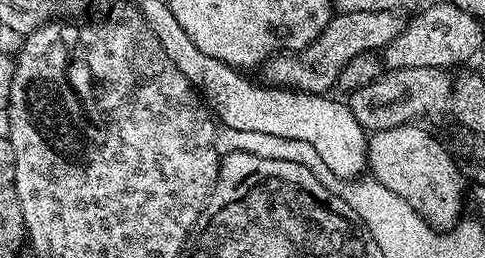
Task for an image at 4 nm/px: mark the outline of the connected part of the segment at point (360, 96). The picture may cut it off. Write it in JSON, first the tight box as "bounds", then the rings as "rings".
{"bounds":[349,67,453,132],"rings":[[[437,67],[401,68],[390,70],[374,78],[363,88],[350,91],[349,105],[357,124],[368,132],[397,128],[423,120],[426,114],[446,111],[451,100],[453,78],[446,69]]]}

